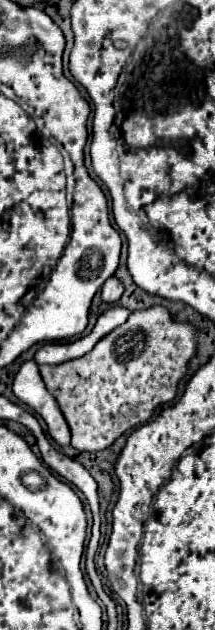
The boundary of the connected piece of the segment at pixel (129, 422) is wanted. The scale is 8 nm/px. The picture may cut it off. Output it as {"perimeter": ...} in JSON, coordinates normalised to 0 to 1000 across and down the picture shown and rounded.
{"perimeter":[[[712,486],[684,492],[619,495],[572,517],[498,530],[405,565],[265,581],[191,581],[181,587],[209,616],[265,635],[330,679],[330,708],[377,717],[479,714],[516,708],[572,686],[684,670],[749,641],[795,638],[814,632],[823,610],[851,600],[870,575],[898,562],[907,562],[907,521],[888,521],[888,514],[814,511],[758,486]]]}

